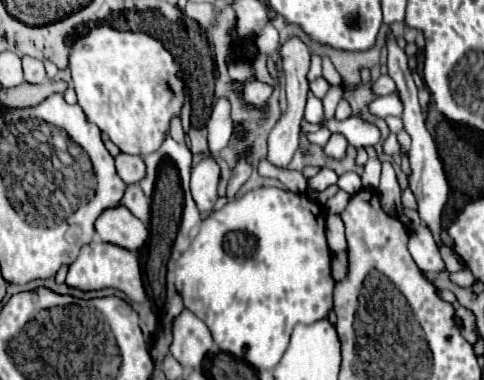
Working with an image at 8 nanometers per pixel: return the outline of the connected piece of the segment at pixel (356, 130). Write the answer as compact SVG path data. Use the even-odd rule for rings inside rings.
M349 117L345 121L338 121L332 118L327 122L326 127L333 133L345 135L345 139L357 149L373 147L373 145L377 145L381 141L379 131L369 123L369 119Z

